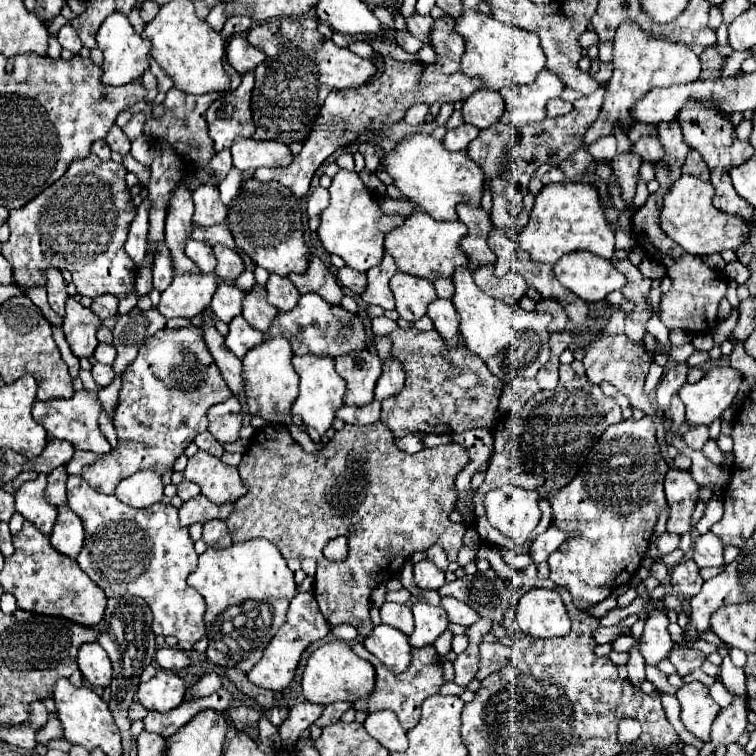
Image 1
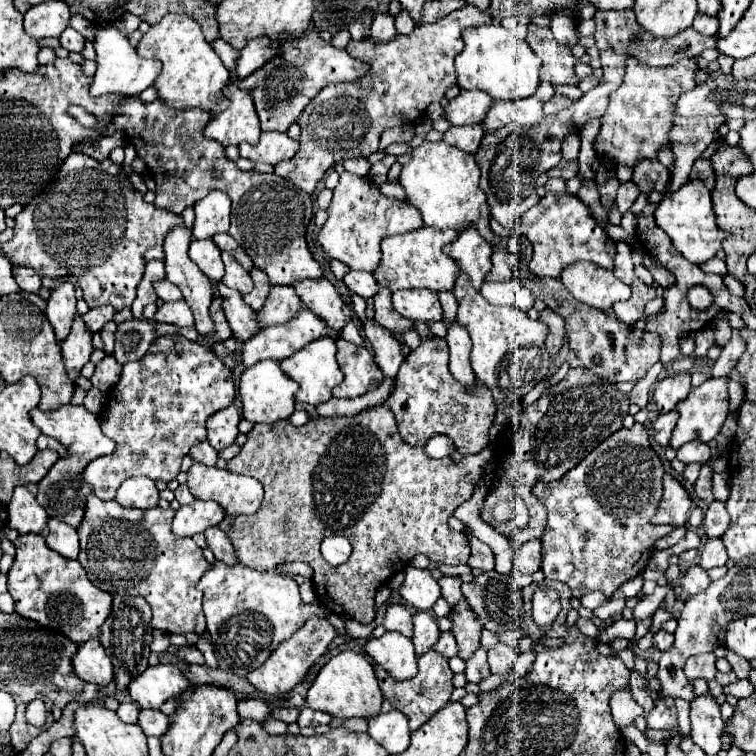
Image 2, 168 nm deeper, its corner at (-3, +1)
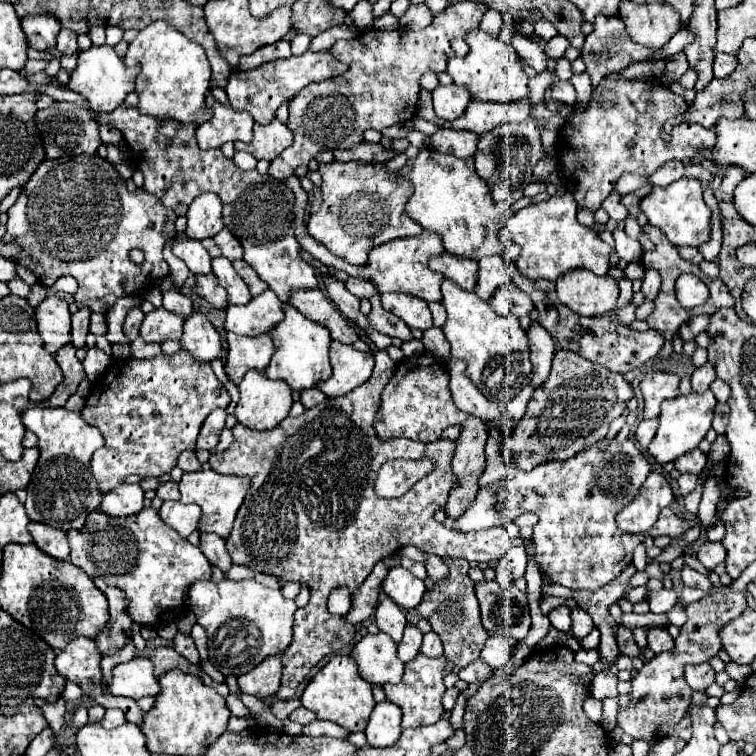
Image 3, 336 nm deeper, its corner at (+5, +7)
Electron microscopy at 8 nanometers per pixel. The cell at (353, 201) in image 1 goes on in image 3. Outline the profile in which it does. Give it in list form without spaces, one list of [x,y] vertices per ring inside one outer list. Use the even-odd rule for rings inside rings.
[[[331,162],[319,166],[319,174],[323,176],[323,206],[309,218],[307,232],[345,262],[365,264],[373,246],[423,232],[423,228],[405,214],[405,202],[413,192],[411,184],[399,178],[399,174],[389,174],[383,164]]]

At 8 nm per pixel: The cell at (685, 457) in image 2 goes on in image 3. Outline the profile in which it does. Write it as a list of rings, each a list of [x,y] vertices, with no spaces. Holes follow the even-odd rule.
[[[699,448],[691,450],[689,454],[683,454],[675,462],[675,468],[679,472],[693,472],[693,474],[699,474],[703,470],[703,466],[705,466],[705,454]]]

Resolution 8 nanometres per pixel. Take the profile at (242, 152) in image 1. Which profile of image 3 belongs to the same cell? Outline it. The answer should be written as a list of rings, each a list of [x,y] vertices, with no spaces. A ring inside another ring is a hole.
[[[273,120],[265,126],[255,124],[255,136],[249,144],[245,142],[235,142],[235,150],[245,150],[251,152],[257,160],[265,158],[265,160],[275,160],[287,146],[291,146],[293,142],[293,134],[291,130],[281,124],[279,120]]]

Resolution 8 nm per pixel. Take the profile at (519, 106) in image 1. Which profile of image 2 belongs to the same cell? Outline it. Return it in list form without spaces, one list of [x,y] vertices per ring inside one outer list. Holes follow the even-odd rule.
[[[543,82],[537,92],[525,100],[519,102],[495,102],[491,104],[485,120],[481,122],[485,130],[497,130],[509,122],[517,122],[521,126],[533,126],[543,120],[543,104],[553,98],[553,86],[549,82]]]

